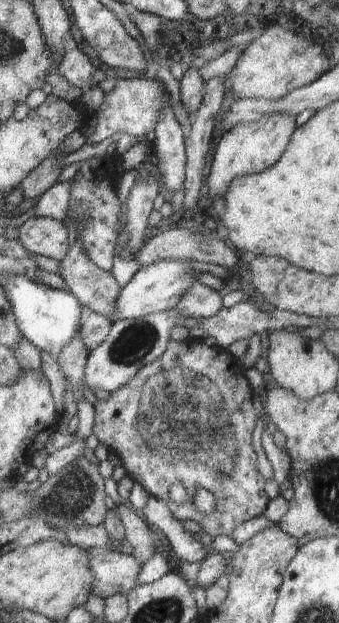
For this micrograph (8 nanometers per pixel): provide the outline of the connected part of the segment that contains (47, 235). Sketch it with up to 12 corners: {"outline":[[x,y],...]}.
{"outline":[[33,216],[18,230],[31,254],[60,262],[70,248],[63,221]]}

